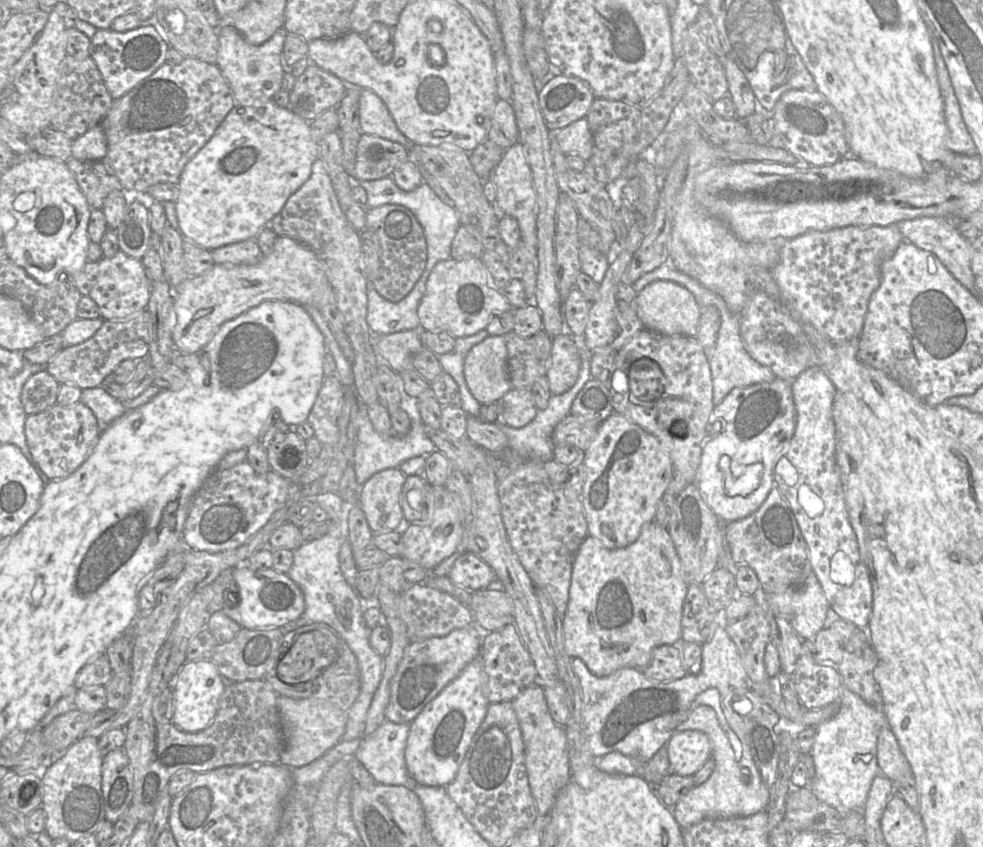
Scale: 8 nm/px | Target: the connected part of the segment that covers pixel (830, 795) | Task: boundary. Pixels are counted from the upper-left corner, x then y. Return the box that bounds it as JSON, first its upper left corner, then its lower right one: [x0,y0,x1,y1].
[809,688,888,812]

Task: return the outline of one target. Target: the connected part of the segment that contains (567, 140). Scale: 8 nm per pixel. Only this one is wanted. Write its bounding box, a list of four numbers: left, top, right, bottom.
[553,117,594,161]

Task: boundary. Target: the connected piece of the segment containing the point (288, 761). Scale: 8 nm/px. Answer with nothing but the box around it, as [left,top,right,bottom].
[276,695,347,768]

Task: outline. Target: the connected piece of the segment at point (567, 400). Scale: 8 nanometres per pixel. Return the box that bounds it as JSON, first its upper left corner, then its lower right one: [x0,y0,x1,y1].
[495,337,592,471]

